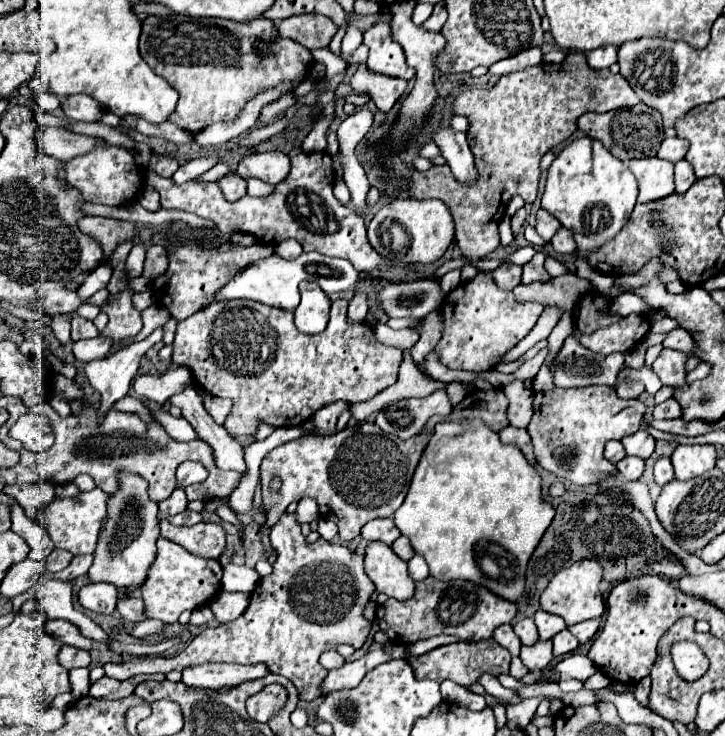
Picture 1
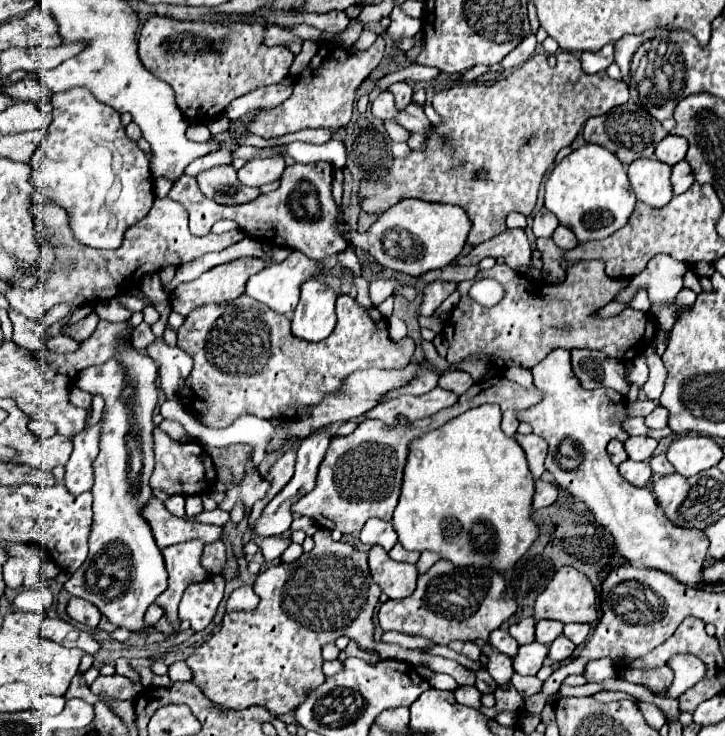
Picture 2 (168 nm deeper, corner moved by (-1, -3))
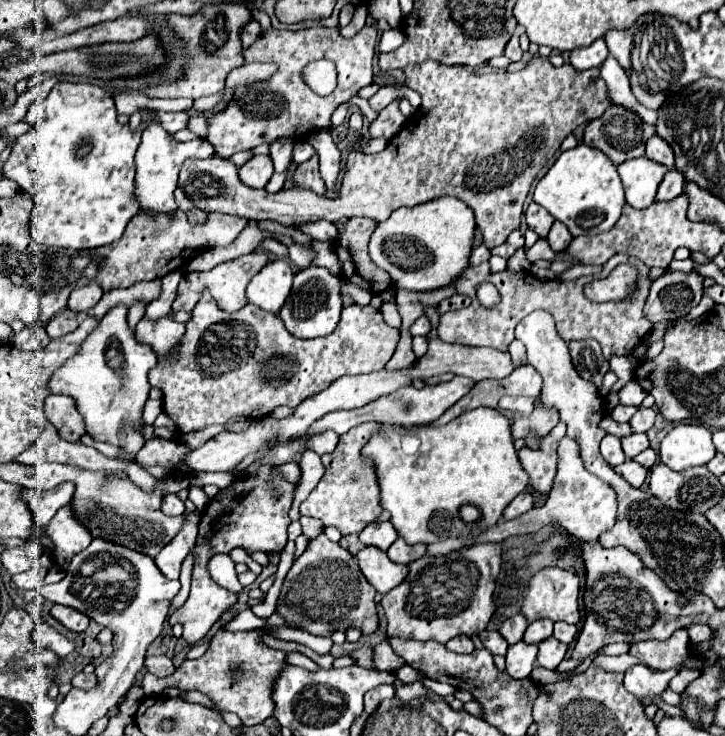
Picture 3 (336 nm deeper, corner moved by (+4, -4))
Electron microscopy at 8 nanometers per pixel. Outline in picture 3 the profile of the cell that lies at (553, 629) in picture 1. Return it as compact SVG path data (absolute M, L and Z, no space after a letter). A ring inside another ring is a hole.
M539 619L535 623L529 623L527 633L523 637L525 643L541 643L553 635L553 621L551 619Z

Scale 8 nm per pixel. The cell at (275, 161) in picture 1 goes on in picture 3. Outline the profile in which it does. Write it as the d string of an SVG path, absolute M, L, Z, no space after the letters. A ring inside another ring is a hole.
M255 155L243 167L239 167L239 179L253 189L263 189L273 173L275 169L269 155Z

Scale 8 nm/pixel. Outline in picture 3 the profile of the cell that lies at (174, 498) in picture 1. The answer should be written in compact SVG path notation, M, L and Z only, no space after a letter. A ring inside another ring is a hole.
M169 493L169 495L163 497L163 507L161 507L161 511L163 511L165 515L183 515L183 513L185 513L185 507L183 507L183 501L181 501L177 495Z

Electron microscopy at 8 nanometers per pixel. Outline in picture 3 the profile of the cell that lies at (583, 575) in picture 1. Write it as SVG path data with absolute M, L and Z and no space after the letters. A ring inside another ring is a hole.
M547 567L541 569L529 583L529 593L523 601L521 613L529 619L529 621L537 621L537 619L553 619L553 621L565 621L565 623L579 623L581 621L581 613L579 613L579 579L577 575L559 569L559 567Z

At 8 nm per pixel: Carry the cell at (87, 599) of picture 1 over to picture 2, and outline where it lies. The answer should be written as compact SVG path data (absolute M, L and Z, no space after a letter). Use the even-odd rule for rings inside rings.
M70 598L68 606L66 606L66 612L72 620L80 622L80 624L86 624L90 628L96 628L98 622L100 622L100 610L94 608L94 604L88 604L86 600L80 600L80 598Z

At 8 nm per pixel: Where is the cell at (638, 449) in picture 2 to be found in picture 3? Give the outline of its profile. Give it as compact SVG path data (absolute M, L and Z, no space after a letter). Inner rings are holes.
M633 433L629 437L623 437L621 443L623 443L623 453L627 459L633 459L635 455L639 455L641 451L649 447L649 439L645 433Z

